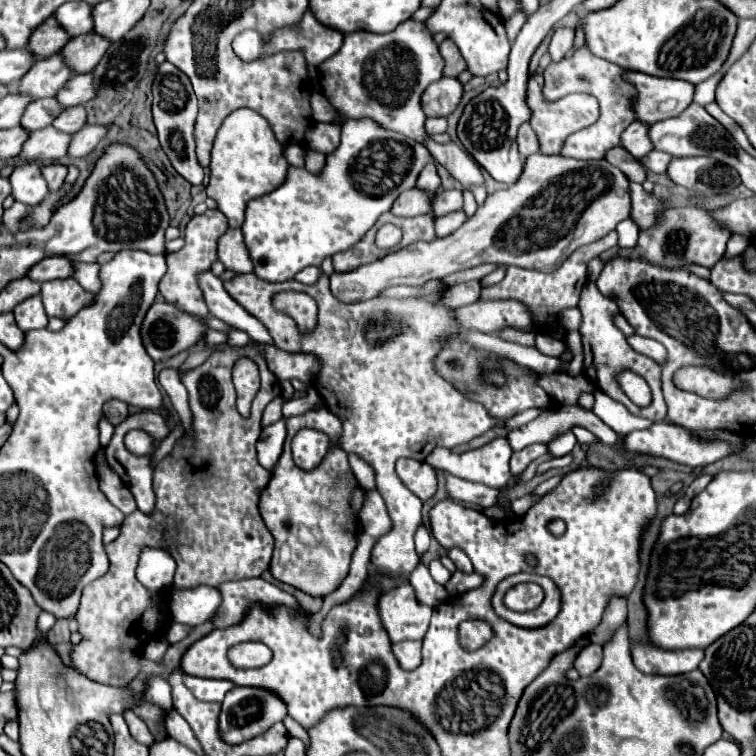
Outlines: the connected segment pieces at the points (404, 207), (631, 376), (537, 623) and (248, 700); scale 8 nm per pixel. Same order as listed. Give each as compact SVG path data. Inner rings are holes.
M410 189L400 193L400 199L396 199L396 203L392 205L392 215L396 217L416 217L416 215L424 215L430 213L430 199L434 195L418 191L418 189Z
M620 371L620 375L616 375L616 381L620 383L622 391L626 391L626 395L632 399L632 403L648 405L648 385L642 375L636 375L634 371Z
M521 572L506 577L504 581L498 584L496 593L492 597L492 605L494 605L494 609L496 609L496 613L500 617L504 617L506 621L510 621L510 623L514 623L518 627L542 627L542 625L550 623L558 615L558 611L560 611L560 591L554 585L554 581L548 579L548 577L542 577L542 575L536 573ZM524 581L534 581L544 589L542 605L532 609L532 611L526 611L526 613L518 613L518 611L512 611L512 609L504 607L506 591L510 587L514 587L514 585L524 583Z
M234 687L228 691L222 703L222 713L220 713L220 735L226 743L242 743L248 741L256 735L262 735L268 731L274 723L282 721L288 715L284 701L272 693L264 691L262 687Z

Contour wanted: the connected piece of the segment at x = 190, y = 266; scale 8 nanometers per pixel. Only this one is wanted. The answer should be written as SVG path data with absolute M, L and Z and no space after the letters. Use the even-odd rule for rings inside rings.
M208 209L206 213L194 215L188 221L184 231L185 245L180 251L168 255L168 271L160 281L160 293L164 295L164 299L168 303L176 305L178 309L182 309L186 313L208 315L202 291L196 285L196 275L204 269L210 269L210 265L216 261L216 241L226 229L228 229L228 221L218 209Z

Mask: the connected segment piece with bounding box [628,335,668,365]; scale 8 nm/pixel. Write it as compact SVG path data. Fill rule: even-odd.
M632 335L632 337L628 337L628 343L630 343L630 347L632 347L634 351L644 353L646 357L654 359L658 365L664 365L664 363L666 363L668 353L666 353L666 349L664 349L658 341L646 339L646 337L640 337L640 335Z

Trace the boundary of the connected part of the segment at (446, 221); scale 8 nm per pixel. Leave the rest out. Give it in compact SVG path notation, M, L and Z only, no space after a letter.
M456 211L456 213L448 213L444 217L436 219L436 235L438 237L448 237L452 235L456 229L462 227L462 223L466 221L464 211Z

